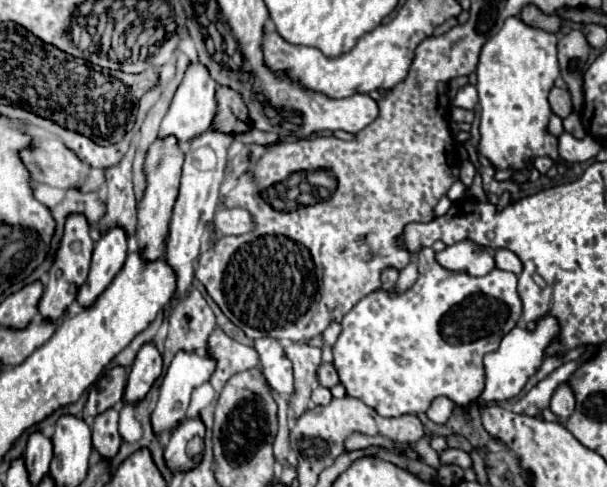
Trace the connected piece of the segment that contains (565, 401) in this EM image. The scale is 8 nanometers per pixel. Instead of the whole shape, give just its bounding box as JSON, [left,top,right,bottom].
[551,383,575,425]

